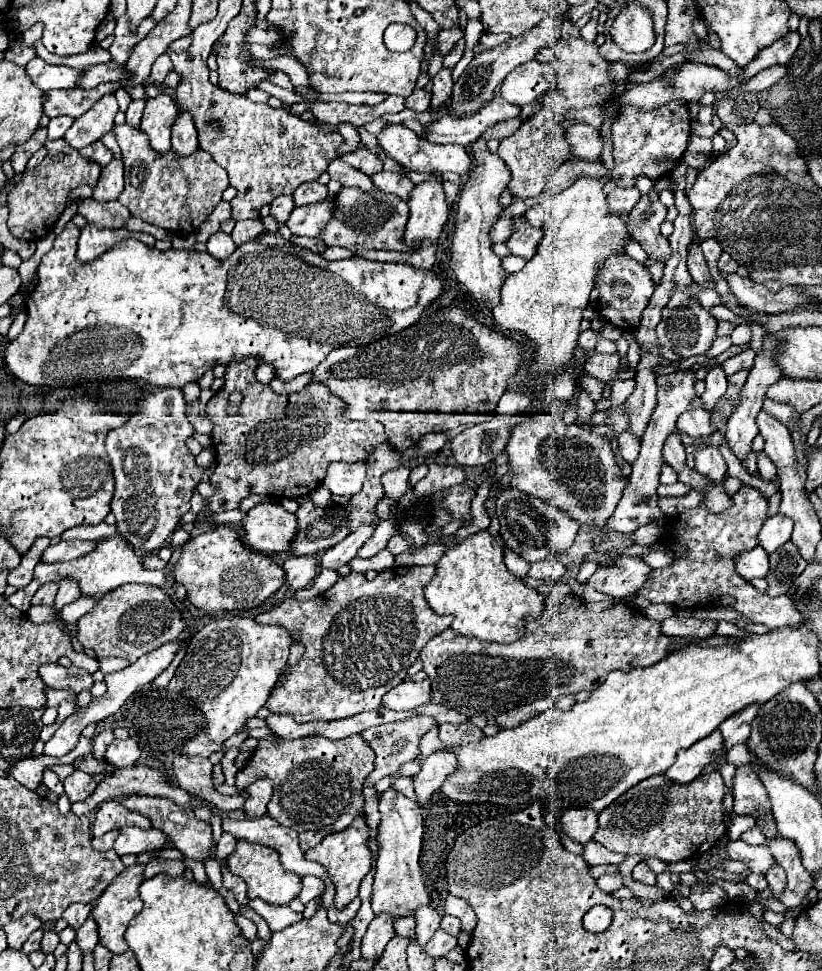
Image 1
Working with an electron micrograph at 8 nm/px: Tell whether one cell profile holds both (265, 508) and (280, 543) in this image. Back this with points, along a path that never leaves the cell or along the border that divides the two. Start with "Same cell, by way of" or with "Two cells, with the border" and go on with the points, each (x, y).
Same cell, by way of (272, 510)

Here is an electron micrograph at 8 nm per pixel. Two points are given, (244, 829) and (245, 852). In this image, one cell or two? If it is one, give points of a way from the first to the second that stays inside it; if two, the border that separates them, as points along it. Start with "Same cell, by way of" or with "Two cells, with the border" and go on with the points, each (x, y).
Two cells, with the border (237, 840), (243, 839), (250, 843), (259, 843), (260, 845), (271, 847), (271, 850), (277, 851), (282, 865), (287, 870), (298, 874), (301, 878)

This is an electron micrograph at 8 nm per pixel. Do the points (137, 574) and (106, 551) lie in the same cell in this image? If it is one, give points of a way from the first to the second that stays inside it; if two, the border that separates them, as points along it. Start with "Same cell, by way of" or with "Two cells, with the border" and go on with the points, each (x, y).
Same cell, by way of (119, 564)

